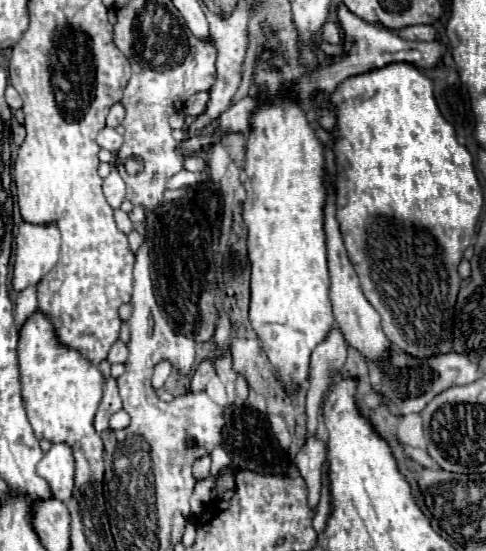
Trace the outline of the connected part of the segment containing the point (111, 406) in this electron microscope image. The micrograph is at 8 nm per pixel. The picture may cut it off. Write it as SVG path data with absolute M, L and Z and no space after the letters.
M112 376L106 378L104 388L108 388L108 390L104 390L100 408L98 408L96 418L94 418L96 432L106 430L106 428L108 428L108 420L110 420L110 416L122 408L122 400L120 400L120 396L118 396L118 386L116 386L116 380L114 380Z

